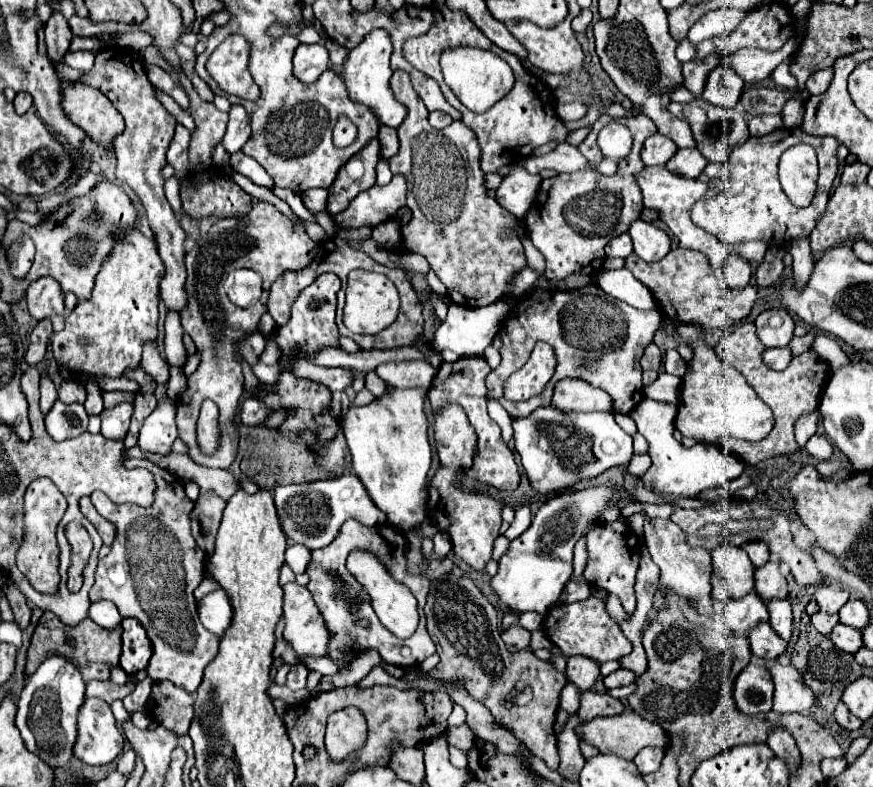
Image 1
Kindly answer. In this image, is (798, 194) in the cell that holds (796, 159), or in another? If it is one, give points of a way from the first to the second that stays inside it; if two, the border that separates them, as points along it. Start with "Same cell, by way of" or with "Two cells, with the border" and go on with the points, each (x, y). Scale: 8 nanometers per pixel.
Same cell, by way of (797, 177)

